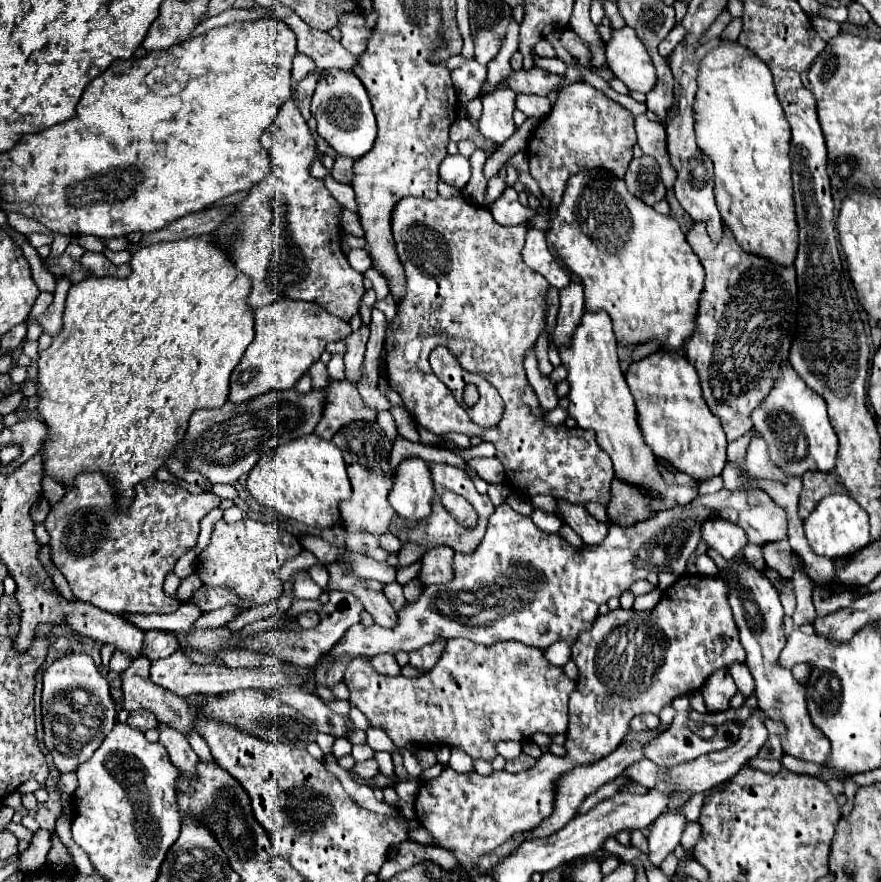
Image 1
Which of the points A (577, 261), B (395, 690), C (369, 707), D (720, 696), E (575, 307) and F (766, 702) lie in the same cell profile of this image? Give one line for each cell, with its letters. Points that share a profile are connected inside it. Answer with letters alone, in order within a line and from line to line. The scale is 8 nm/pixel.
A
B C
D
E
F

